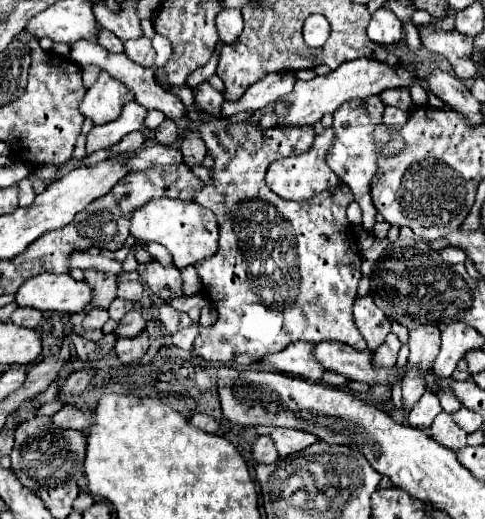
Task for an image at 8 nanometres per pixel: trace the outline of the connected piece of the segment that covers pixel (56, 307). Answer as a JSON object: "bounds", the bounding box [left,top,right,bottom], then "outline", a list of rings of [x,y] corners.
{"bounds":[16,275,92,313],"outline":[[[38,275],[26,279],[16,293],[18,307],[32,307],[38,311],[78,313],[90,305],[92,289],[84,281],[74,281],[70,275]]]}

